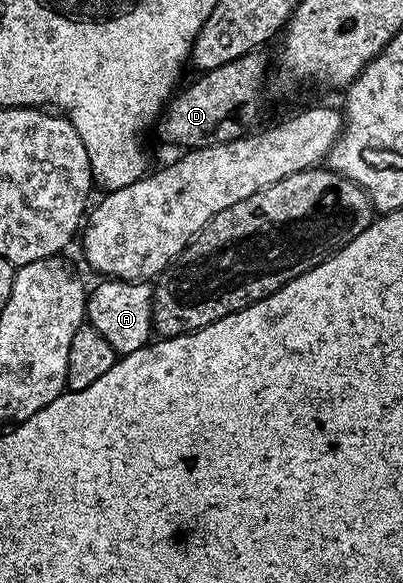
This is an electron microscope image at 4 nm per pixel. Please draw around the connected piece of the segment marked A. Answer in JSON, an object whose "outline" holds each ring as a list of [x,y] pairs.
{"outline":[[[100,280],[100,285],[90,286],[87,295],[86,324],[91,325],[113,347],[117,355],[132,353],[149,344],[153,337],[153,289],[146,281]]]}

